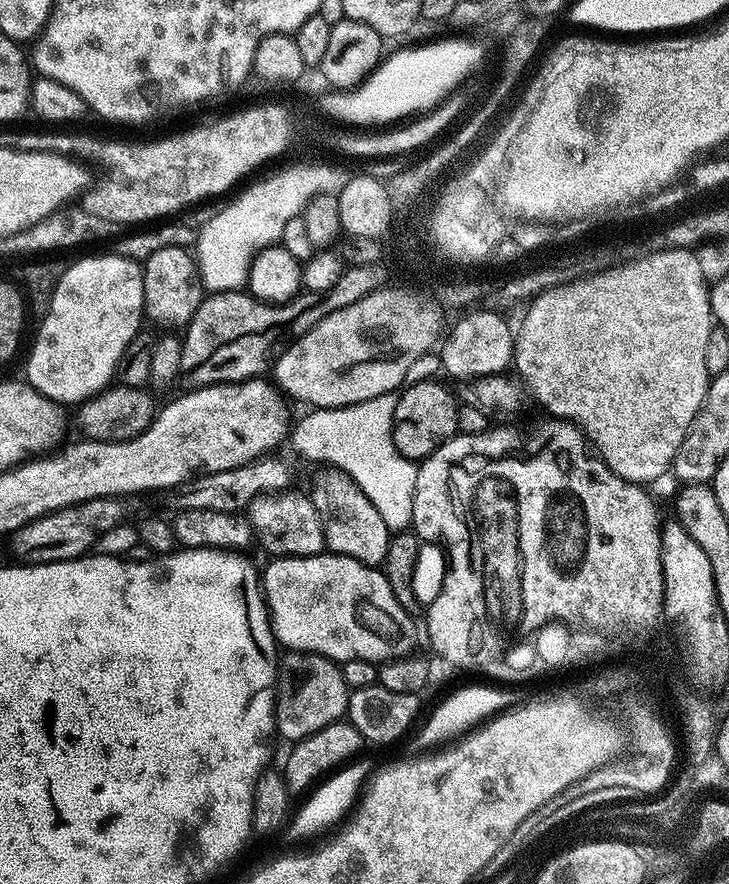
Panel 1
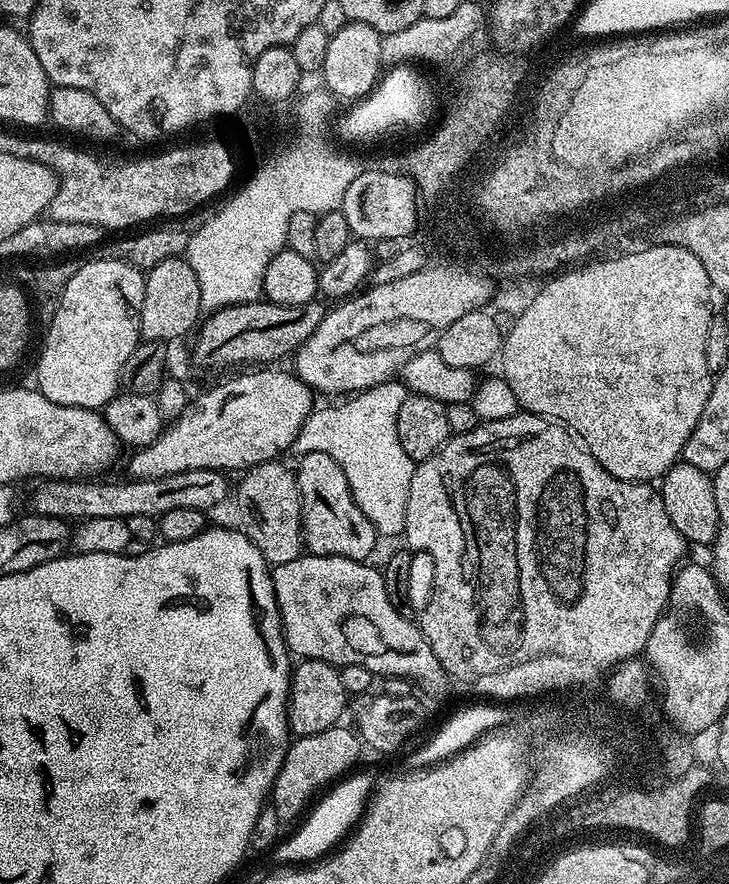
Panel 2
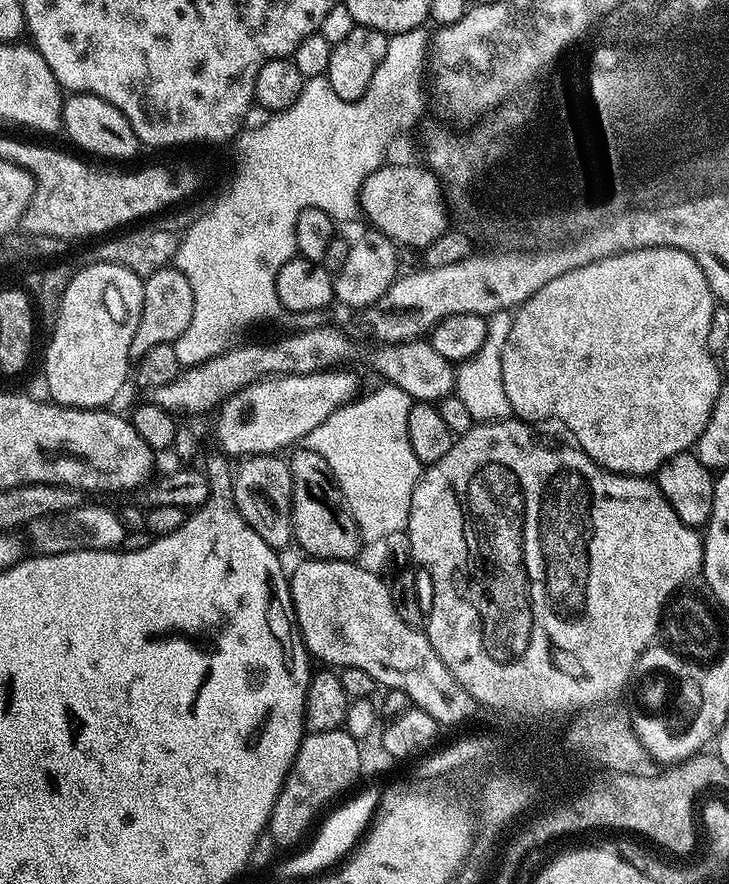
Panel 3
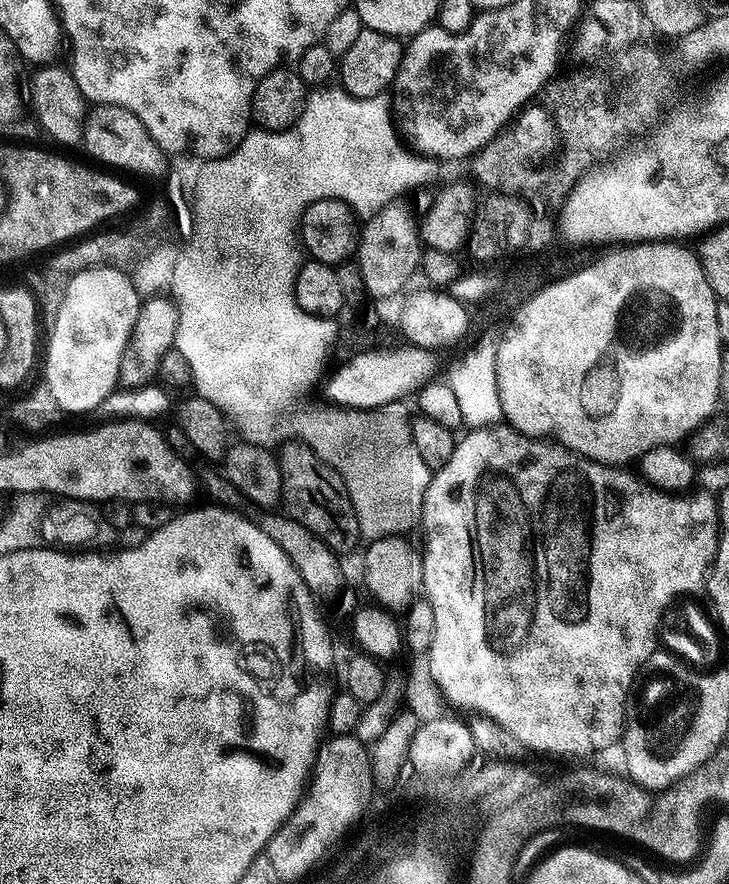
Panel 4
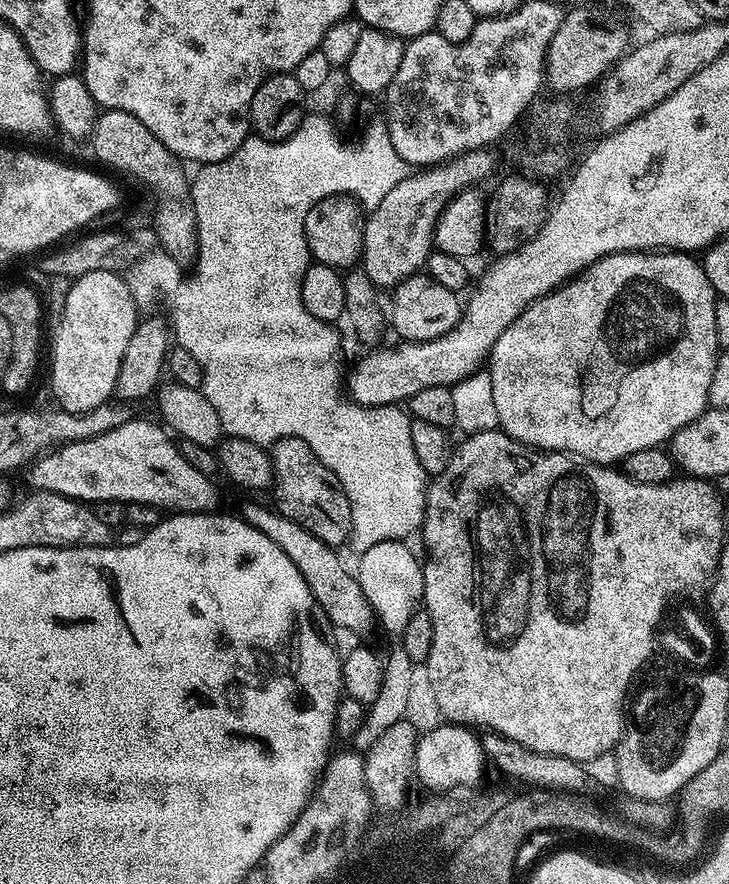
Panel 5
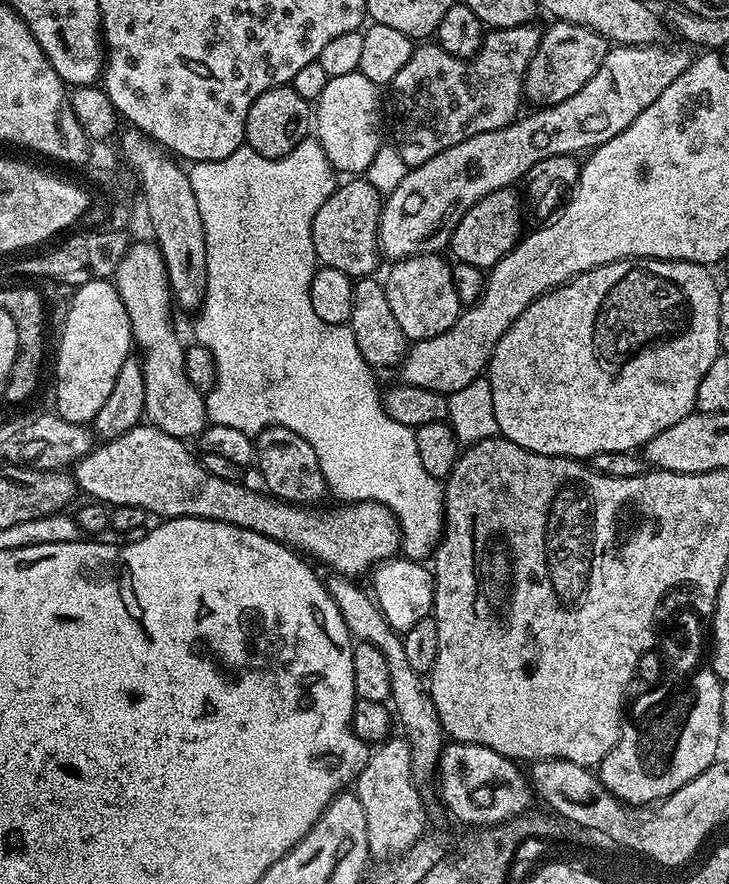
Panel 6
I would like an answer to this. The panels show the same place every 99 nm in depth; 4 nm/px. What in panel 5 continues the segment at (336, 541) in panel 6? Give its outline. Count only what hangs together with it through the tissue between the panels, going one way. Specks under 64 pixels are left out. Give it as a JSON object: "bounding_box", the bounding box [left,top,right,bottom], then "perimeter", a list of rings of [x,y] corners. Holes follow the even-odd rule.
{"bounding_box":[31,420,220,514],"perimeter":[[[128,420],[125,424],[123,421],[117,423],[114,430],[98,434],[98,438],[63,445],[31,465],[32,478],[43,491],[57,492],[59,496],[81,502],[119,500],[125,505],[149,504],[151,508],[169,508],[167,511],[172,514],[211,513],[220,500],[212,485],[215,483],[198,474],[198,470],[194,470],[180,453],[177,441],[172,441],[173,437],[159,423],[156,424],[148,420]]]}

